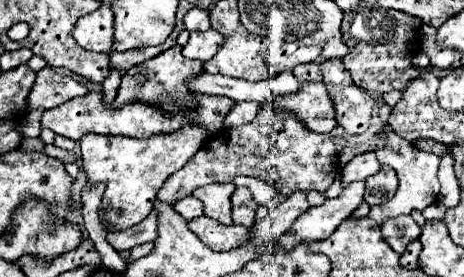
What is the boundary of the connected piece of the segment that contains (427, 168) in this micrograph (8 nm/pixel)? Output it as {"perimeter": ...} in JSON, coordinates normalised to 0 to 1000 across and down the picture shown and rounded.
{"perimeter":[[[843,477],[834,498],[817,505],[808,556],[817,556],[817,585],[843,599],[856,635],[860,635],[860,679],[851,708],[817,744],[800,744],[795,787],[804,787],[817,816],[838,794],[856,787],[864,773],[886,773],[890,758],[916,758],[925,736],[933,736],[946,708],[946,650],[942,650],[942,599],[946,599],[946,563],[894,534],[886,513],[873,498],[860,498],[851,477]]]}

